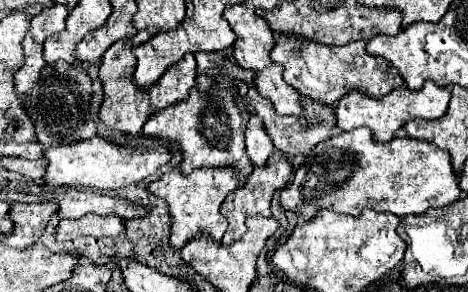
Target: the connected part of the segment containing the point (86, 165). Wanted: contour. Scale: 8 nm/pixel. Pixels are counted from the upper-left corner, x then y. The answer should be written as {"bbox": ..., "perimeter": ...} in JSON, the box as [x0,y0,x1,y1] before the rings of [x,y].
{"bbox":[41,137,171,193],"perimeter":[[[91,137],[85,141],[77,141],[71,145],[55,145],[43,151],[43,159],[47,161],[47,173],[43,177],[41,189],[45,193],[55,191],[59,187],[79,187],[79,189],[101,189],[111,191],[119,187],[127,187],[131,183],[139,183],[149,175],[157,173],[157,169],[169,163],[171,155],[165,147],[157,149],[125,149],[107,143],[103,137]]]}

